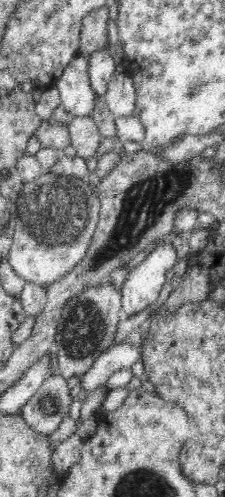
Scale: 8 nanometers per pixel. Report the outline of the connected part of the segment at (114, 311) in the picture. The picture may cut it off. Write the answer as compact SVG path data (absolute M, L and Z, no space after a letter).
M109 280L85 287L78 295L68 300L62 310L61 324L58 326L53 347L58 360L58 373L63 379L85 374L102 352L114 344L121 308L121 291L117 290Z

